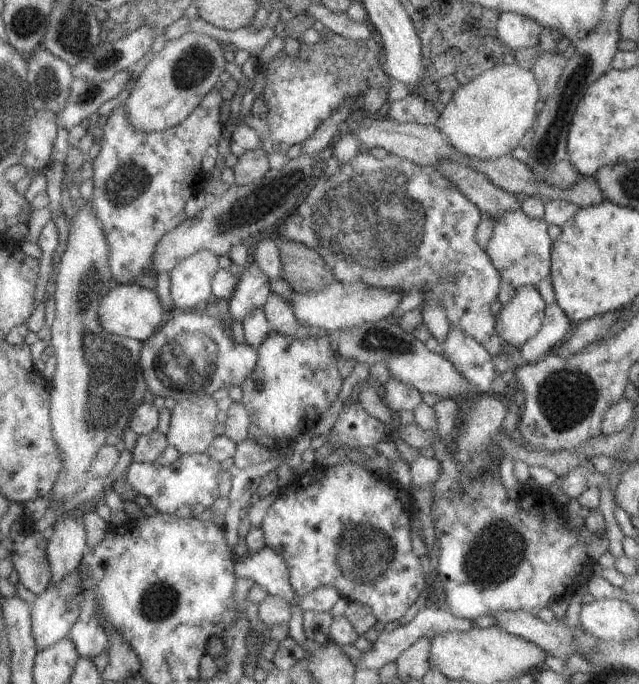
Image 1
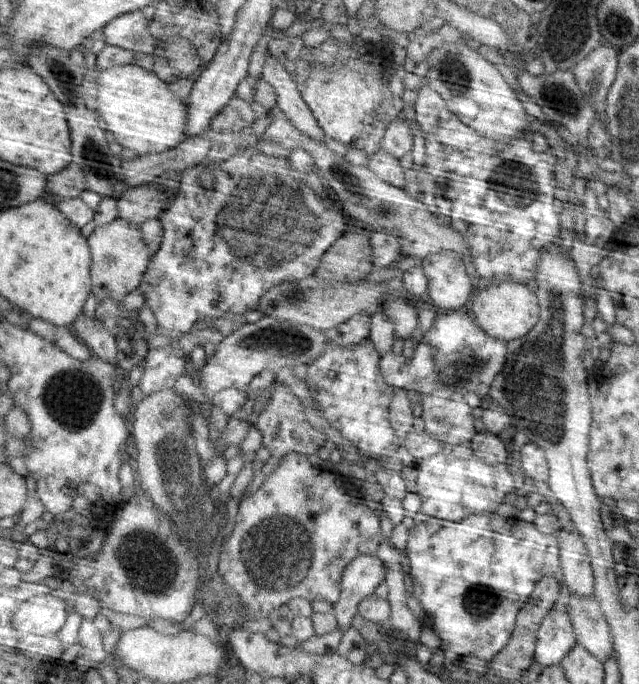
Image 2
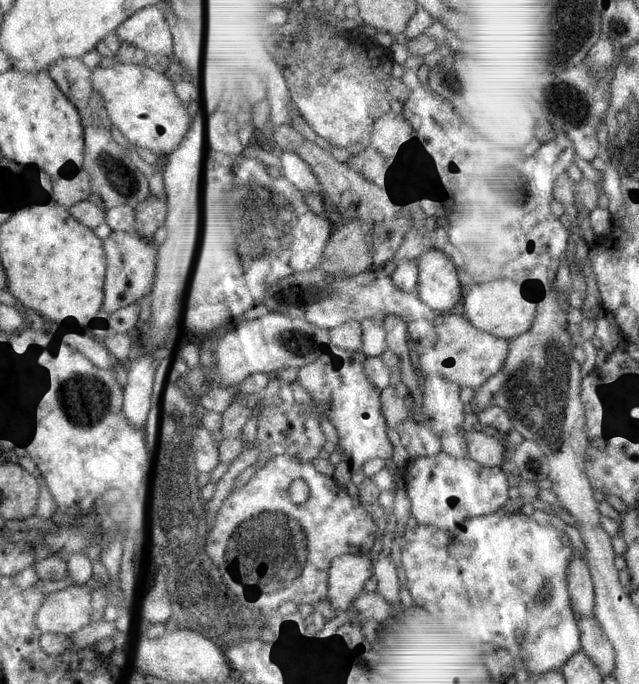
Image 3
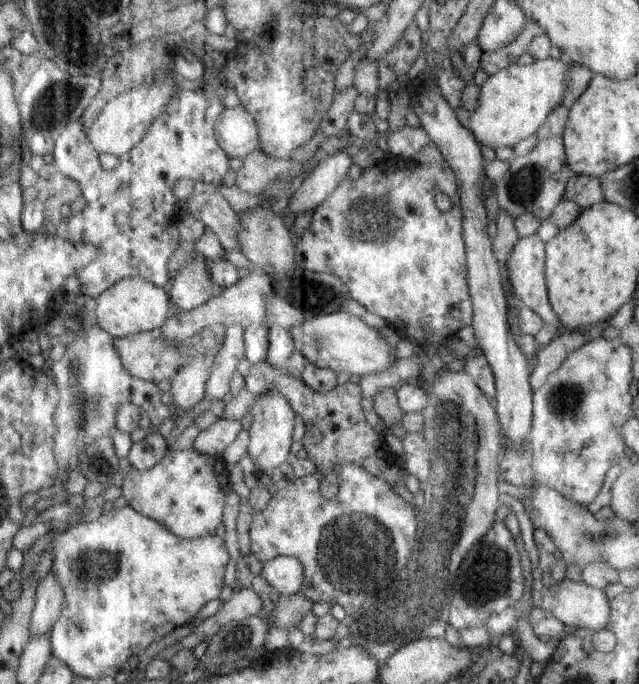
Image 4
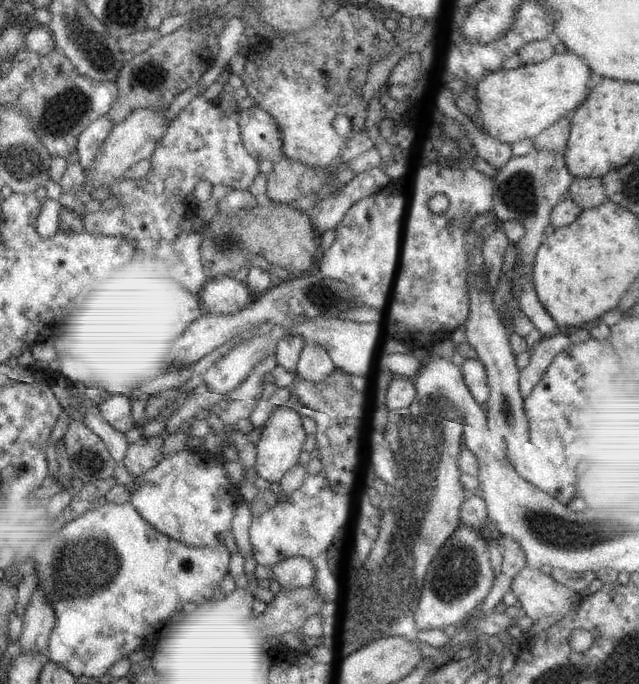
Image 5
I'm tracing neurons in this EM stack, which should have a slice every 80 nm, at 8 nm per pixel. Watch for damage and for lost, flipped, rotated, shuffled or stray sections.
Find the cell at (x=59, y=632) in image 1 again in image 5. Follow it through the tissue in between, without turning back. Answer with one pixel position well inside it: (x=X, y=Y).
(x=23, y=679)

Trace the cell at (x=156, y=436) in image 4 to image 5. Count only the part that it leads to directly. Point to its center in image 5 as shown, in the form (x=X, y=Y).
(x=143, y=457)

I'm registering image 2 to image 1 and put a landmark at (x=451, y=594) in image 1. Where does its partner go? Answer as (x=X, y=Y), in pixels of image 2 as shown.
(x=187, y=594)

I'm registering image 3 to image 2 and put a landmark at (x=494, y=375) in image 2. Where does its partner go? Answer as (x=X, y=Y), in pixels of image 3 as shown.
(x=488, y=375)

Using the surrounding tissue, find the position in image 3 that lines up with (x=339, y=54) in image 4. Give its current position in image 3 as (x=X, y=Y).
(x=288, y=53)

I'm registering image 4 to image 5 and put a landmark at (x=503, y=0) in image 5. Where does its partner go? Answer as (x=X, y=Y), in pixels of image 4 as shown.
(x=506, y=0)

